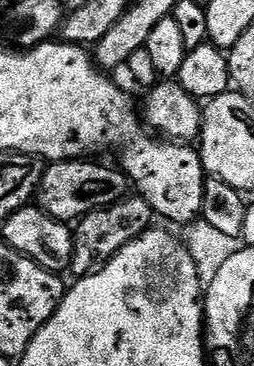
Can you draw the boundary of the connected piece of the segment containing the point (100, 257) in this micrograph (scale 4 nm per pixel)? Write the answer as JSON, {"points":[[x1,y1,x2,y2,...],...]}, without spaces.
{"points":[[129,194,124,199,106,206,102,210,94,210,86,214,81,220,75,221,72,241,74,242,74,254,72,255,72,267,70,269,73,277,89,276,102,268,118,250,130,246,134,238,153,227,154,213,150,202,146,202,138,194]]}

